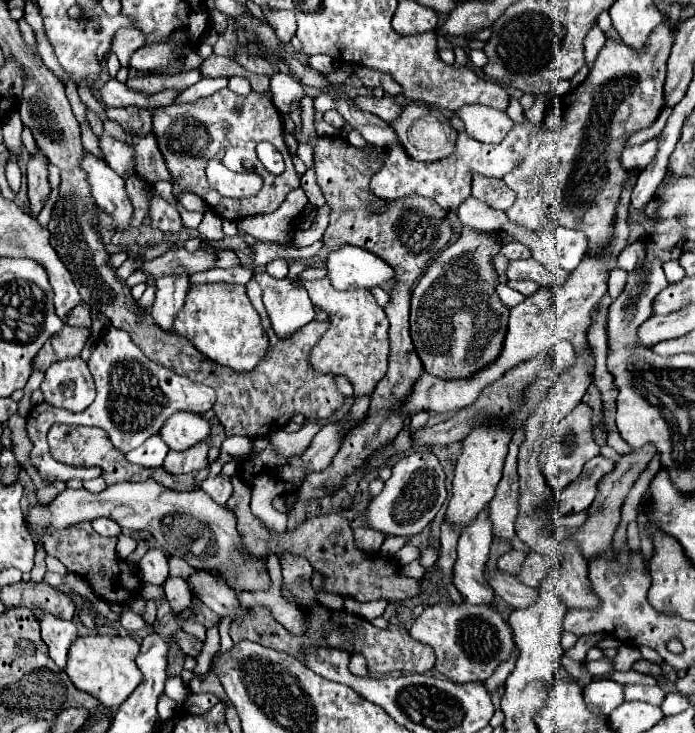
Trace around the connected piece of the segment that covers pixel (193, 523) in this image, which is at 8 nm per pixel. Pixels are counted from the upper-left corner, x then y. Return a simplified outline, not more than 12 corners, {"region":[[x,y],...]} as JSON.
{"region":[[119,482],[67,488],[27,522],[45,528],[107,516],[159,548],[217,570],[235,592],[269,588],[241,552],[233,512],[203,490]]}

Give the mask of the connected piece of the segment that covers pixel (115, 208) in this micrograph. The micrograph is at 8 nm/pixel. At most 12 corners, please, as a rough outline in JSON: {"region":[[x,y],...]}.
{"region":[[85,152],[97,206],[113,216],[115,230],[129,230],[133,206],[125,180],[105,160]]}

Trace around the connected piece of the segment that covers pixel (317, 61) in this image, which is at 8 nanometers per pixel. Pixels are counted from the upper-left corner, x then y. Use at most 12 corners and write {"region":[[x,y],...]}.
{"region":[[311,56],[309,64],[327,74],[333,72],[333,60],[329,56]]}

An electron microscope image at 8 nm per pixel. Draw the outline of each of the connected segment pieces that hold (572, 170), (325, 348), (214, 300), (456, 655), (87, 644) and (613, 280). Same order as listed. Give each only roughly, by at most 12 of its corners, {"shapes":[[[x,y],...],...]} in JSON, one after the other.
{"shapes":[[[675,32],[607,38],[503,178],[535,230],[607,246],[627,138],[663,108]],[[297,280],[329,316],[309,354],[357,396],[387,374],[389,320],[369,290]],[[191,284],[175,332],[253,370],[267,332],[241,284]],[[427,606],[409,634],[453,682],[485,682],[513,650],[491,606]],[[79,636],[67,676],[119,708],[143,680],[131,636]],[[615,268],[609,276],[611,298],[617,298],[625,286],[627,272]]]}

